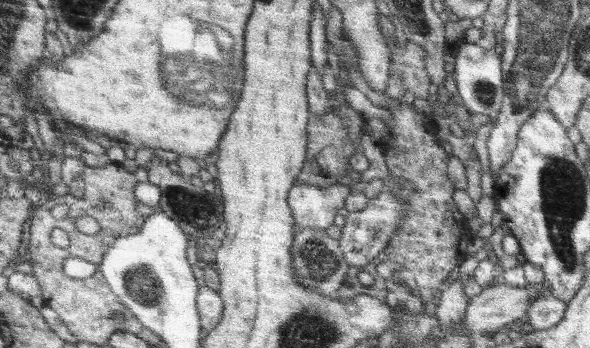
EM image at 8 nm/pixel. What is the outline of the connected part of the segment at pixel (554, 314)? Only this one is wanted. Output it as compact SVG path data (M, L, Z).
M547 294L539 295L529 304L525 320L533 327L533 331L543 331L556 326L565 315L567 303Z

